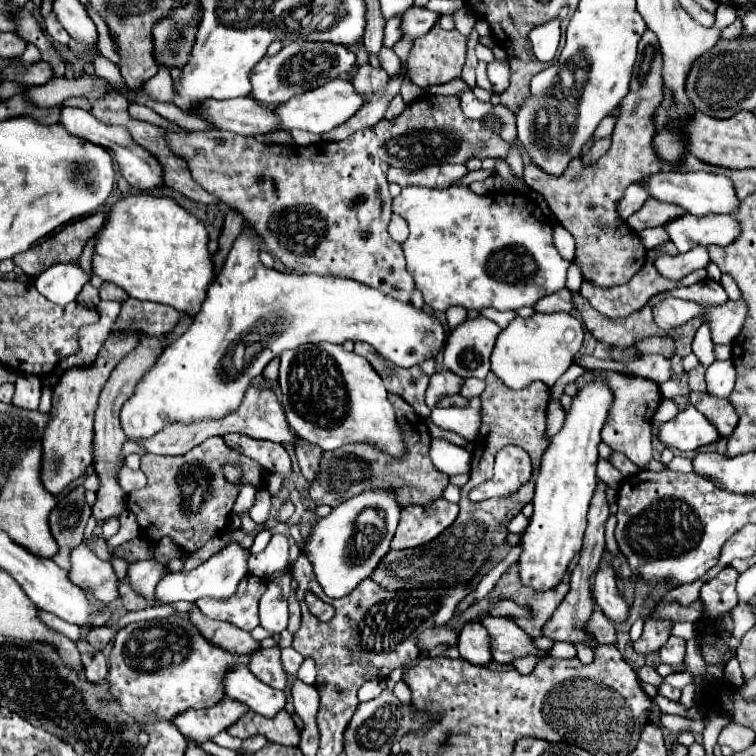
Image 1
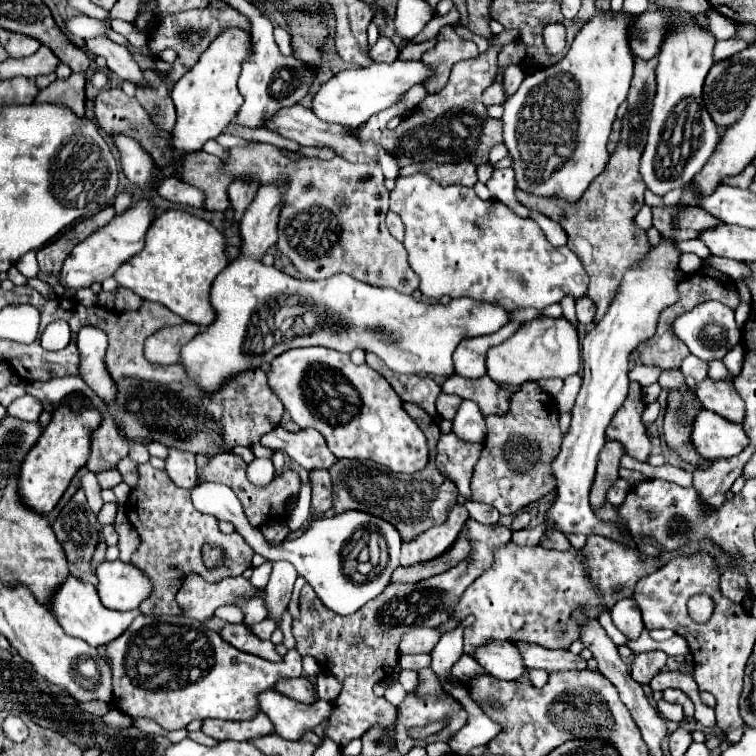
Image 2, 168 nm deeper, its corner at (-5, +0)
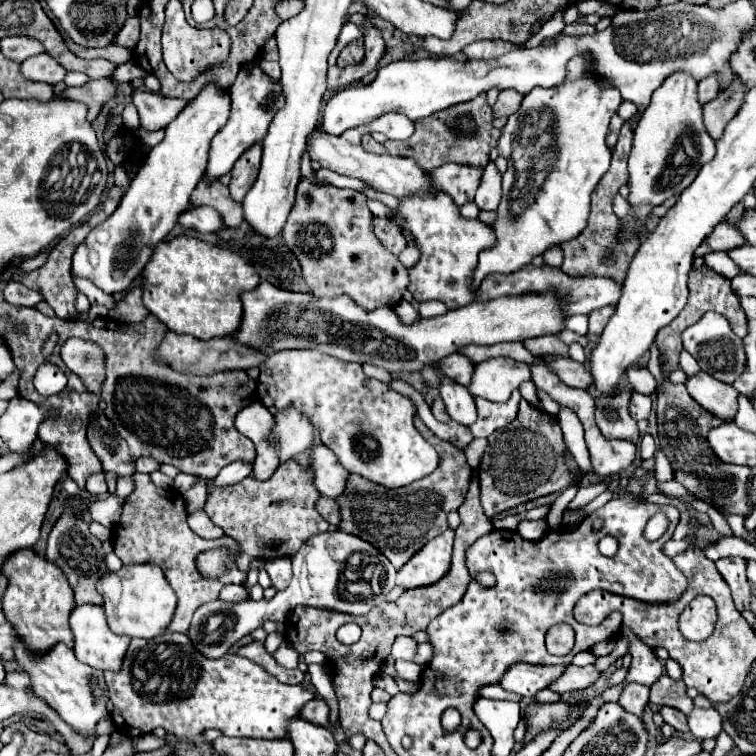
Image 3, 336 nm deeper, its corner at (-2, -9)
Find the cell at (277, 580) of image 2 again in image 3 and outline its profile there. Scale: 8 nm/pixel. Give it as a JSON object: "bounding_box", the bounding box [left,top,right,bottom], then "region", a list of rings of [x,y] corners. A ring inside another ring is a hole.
{"bounding_box":[264,559,292,589],"region":[[[274,559],[274,561],[268,561],[264,569],[268,571],[274,589],[284,589],[284,587],[288,587],[288,581],[292,579],[290,559]]]}

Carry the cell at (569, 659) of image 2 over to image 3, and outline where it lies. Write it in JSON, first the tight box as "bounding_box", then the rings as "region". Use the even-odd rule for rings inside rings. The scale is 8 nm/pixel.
{"bounding_box":[550,665,602,693],"region":[[[568,665],[566,673],[564,673],[560,679],[556,679],[550,687],[552,687],[552,691],[556,691],[556,693],[566,693],[566,691],[576,693],[576,691],[588,689],[600,675],[602,675],[602,673],[600,673],[594,665],[588,665],[588,667]]]}

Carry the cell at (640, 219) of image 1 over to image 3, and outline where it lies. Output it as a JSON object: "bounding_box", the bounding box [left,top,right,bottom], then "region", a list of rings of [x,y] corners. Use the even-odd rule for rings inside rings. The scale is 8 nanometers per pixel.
{"bounding_box":[696,221,744,257],"region":[[[722,221],[716,225],[716,229],[712,231],[710,237],[706,237],[702,241],[702,245],[696,249],[696,257],[704,257],[708,253],[714,251],[728,251],[728,249],[738,249],[740,245],[744,245],[744,235],[740,231],[734,229],[734,225]]]}

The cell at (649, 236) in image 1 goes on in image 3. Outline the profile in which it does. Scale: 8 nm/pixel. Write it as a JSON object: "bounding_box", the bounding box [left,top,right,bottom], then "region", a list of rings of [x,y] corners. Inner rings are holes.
{"bounding_box":[704,253,744,279],"region":[[[710,253],[710,255],[704,257],[704,263],[706,263],[710,269],[714,269],[716,273],[720,273],[720,275],[724,275],[724,277],[728,277],[728,279],[738,277],[740,273],[744,273],[744,271],[728,257],[728,253]]]}

